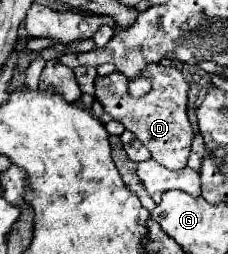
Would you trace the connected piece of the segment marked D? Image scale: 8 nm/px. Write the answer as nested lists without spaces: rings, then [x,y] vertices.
[[[153,64],[145,68],[145,76],[153,80],[153,88],[147,96],[133,100],[127,94],[127,78],[119,72],[109,76],[97,76],[95,80],[95,96],[101,102],[103,110],[117,122],[121,122],[129,132],[133,132],[143,146],[151,152],[151,158],[163,164],[169,170],[179,170],[187,164],[193,130],[187,118],[187,90],[189,84],[177,68],[167,68],[161,64]]]

